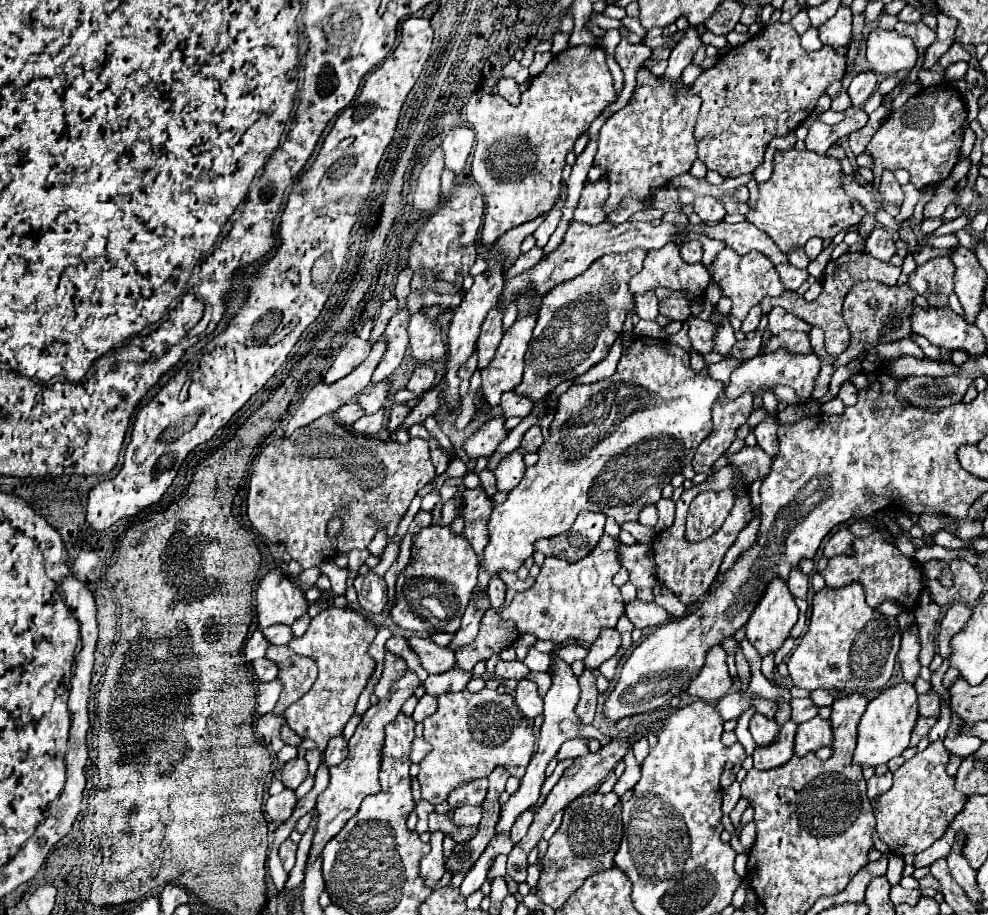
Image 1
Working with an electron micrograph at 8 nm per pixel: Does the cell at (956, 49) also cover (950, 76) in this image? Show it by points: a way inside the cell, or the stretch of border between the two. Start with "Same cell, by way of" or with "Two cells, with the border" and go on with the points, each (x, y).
Two cells, with the border (944, 69), (951, 66), (951, 64), (955, 64), (955, 62), (965, 61), (969, 63)

